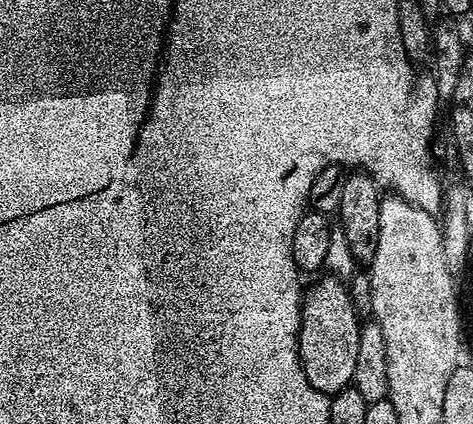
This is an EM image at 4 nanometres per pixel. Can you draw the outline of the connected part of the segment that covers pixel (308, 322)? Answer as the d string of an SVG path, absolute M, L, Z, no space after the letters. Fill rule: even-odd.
M325 278L305 288L302 324L298 330L298 352L308 381L312 381L320 393L332 396L353 384L362 323L353 308L349 286L343 280Z

